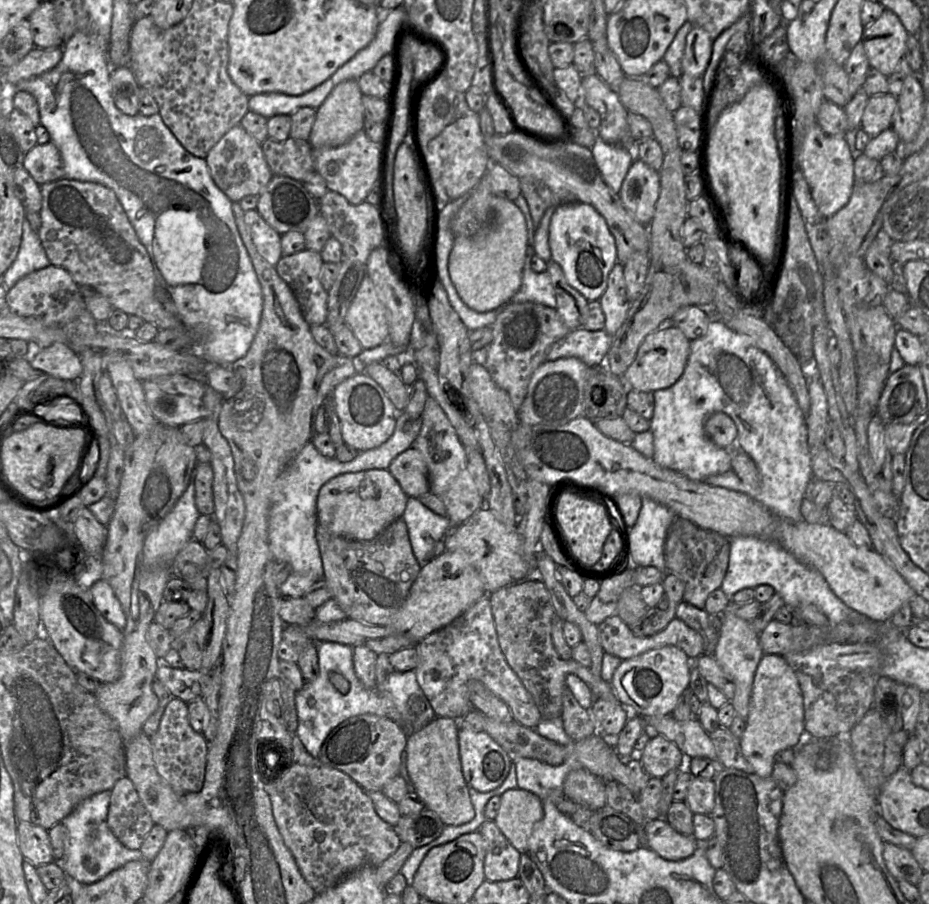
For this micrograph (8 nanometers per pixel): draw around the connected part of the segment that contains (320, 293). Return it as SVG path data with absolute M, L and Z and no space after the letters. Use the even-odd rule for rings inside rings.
M305 249L283 255L275 266L279 276L292 289L310 326L324 325L327 321L328 291L320 282L323 263L319 252Z

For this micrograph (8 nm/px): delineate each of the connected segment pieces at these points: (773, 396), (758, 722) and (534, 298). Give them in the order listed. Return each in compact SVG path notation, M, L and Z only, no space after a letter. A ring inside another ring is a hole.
M712 319L706 334L690 341L690 354L682 376L669 388L654 391L653 396L655 405L650 420L654 445L652 459L658 465L692 480L745 493L782 519L792 522L803 520L801 504L809 483L816 479L811 467L806 416L783 374L750 337L735 332L720 319ZM714 412L724 412L733 419L738 430L737 447L753 459L760 472L759 488L742 482L732 469L733 448L719 447L706 436L704 422Z
M764 654L753 679L746 726L740 737L741 751L753 767L753 773L770 777L775 755L784 749L796 748L805 736L803 696L797 677L783 656Z
M527 244L521 287L510 302L534 302L555 309L556 297L550 275L547 271L537 273L531 269L530 263L534 253L534 245Z

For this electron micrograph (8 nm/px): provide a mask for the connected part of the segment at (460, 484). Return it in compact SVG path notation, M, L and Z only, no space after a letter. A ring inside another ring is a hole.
M431 396L425 402L422 427L413 447L422 453L426 461L430 492L443 501L451 527L461 525L485 506L486 502L479 494L469 471L465 447L441 406Z

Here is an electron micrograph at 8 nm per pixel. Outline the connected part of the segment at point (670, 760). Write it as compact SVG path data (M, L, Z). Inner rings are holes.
M653 733L642 752L634 750L631 757L638 758L651 777L661 779L683 764L683 753L677 745L657 733Z

